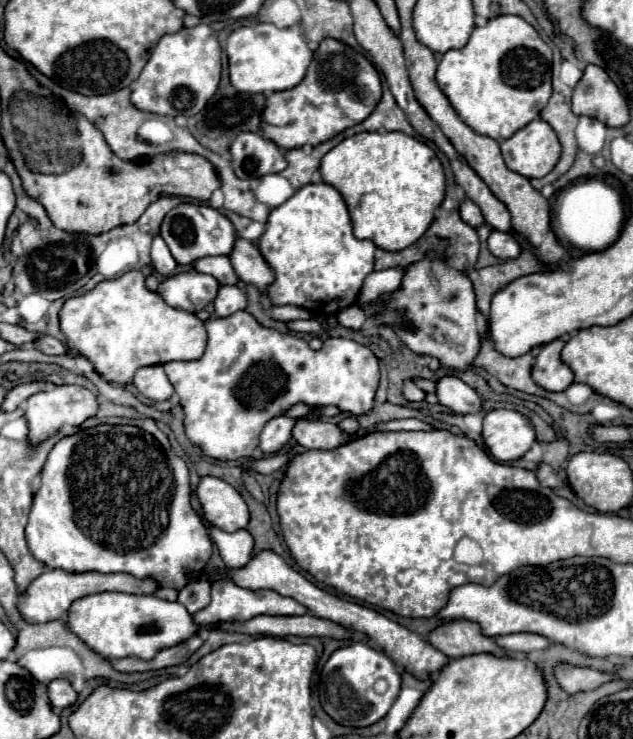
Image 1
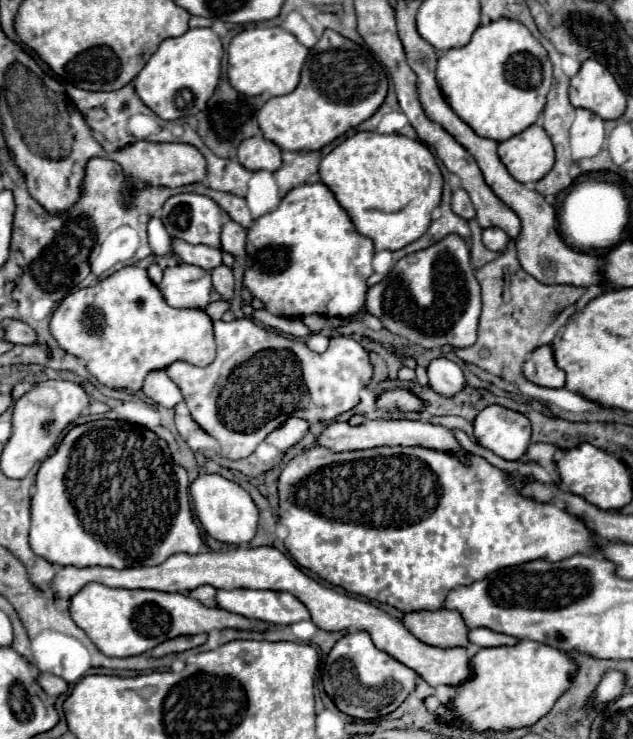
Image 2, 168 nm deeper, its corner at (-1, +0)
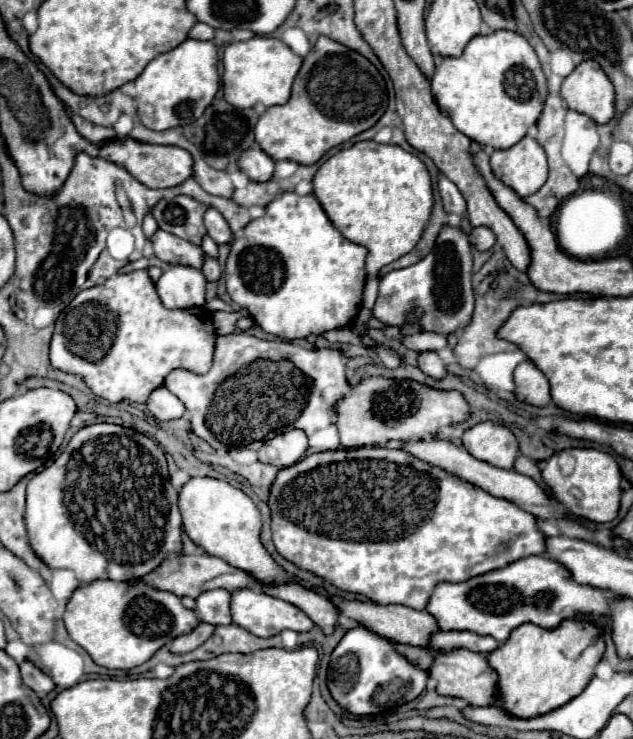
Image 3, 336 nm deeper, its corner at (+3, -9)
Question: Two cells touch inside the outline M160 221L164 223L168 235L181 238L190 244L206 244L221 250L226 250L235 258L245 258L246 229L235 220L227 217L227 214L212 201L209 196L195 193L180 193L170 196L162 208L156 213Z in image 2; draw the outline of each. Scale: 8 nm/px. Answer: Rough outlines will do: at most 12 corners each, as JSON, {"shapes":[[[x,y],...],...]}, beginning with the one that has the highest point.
{"shapes":[[[170,196],[156,213],[168,235],[221,249],[227,214],[209,196]],[[227,218],[221,227],[221,250],[245,258],[246,229]]]}

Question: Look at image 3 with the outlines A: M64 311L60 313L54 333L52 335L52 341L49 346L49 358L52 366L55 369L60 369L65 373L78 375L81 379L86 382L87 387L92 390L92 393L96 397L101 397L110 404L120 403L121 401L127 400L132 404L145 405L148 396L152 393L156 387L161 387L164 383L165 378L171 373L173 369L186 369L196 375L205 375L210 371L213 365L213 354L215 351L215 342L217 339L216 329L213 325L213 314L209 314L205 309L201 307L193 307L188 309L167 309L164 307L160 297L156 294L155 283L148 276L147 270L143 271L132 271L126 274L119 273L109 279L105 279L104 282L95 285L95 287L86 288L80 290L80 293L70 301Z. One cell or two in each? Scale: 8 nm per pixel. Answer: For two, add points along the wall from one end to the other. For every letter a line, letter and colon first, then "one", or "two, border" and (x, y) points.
A: one

